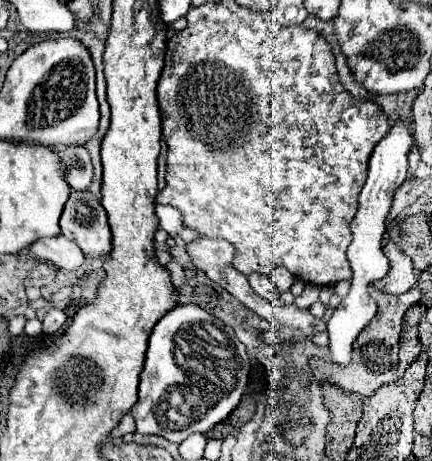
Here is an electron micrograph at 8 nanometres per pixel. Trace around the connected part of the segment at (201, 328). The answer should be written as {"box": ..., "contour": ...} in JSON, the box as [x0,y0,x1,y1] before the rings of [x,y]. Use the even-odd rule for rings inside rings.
{"box":[130,304,248,444],"contour":[[[178,304],[156,322],[150,334],[146,364],[140,374],[140,396],[130,410],[136,432],[154,434],[176,444],[194,432],[208,432],[238,406],[246,392],[248,372],[246,346],[230,326],[196,304]],[[228,382],[232,391],[226,394]]]}

